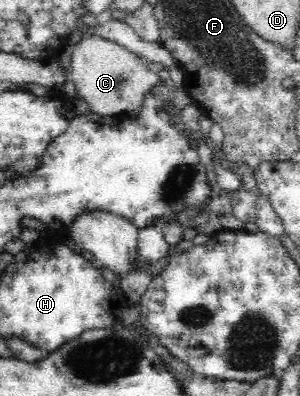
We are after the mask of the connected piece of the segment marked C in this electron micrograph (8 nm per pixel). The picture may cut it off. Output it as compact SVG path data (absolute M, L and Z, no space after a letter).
M85 25L76 36L80 41L72 44L70 57L71 81L76 89L75 98L83 99L89 105L89 111L101 116L117 116L139 110L145 93L161 83L157 73L149 70L145 62L122 45L88 33Z

